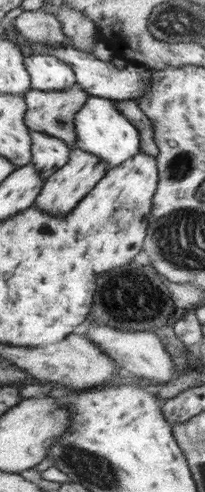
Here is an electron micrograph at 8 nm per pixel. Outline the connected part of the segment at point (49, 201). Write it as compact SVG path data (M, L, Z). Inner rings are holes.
M72 146L70 161L46 180L44 189L37 197L35 205L51 214L69 214L83 198L87 197L100 184L108 173L108 168L109 163L100 159L96 154L91 154L83 147Z

